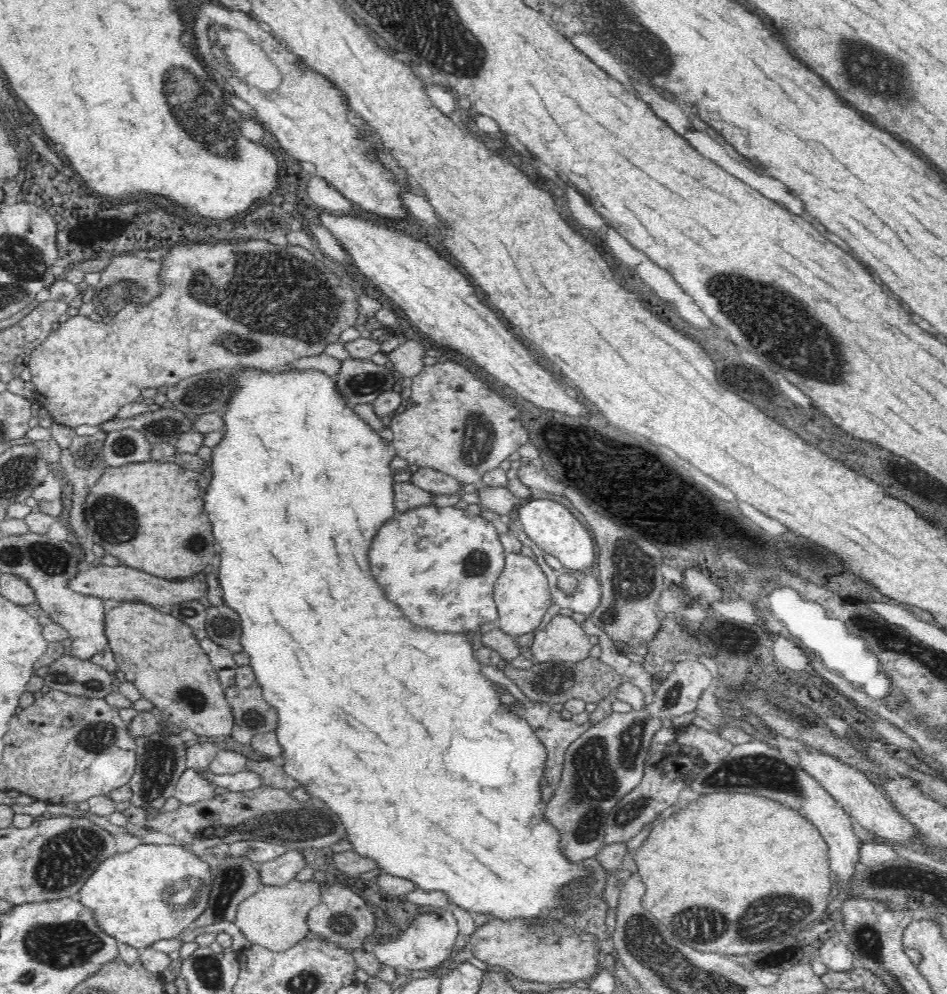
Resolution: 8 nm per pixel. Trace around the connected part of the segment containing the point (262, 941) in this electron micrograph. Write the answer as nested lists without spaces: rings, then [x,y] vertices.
[[[288,880],[284,885],[261,882],[261,886],[238,904],[234,923],[248,941],[272,951],[290,949],[309,933],[306,928],[308,912],[320,903],[320,886],[313,880]]]

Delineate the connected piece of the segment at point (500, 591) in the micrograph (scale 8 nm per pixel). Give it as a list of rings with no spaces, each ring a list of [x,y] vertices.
[[[523,552],[504,554],[504,566],[496,576],[493,591],[499,614],[497,625],[510,637],[534,633],[547,608],[553,604],[544,572],[536,561]]]

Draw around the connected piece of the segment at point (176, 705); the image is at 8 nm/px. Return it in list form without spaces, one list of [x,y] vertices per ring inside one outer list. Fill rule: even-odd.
[[[122,598],[106,603],[102,629],[117,670],[138,689],[142,698],[154,704],[154,711],[164,716],[169,728],[188,729],[208,739],[230,736],[233,718],[228,701],[191,626],[172,614],[156,610],[141,598]]]

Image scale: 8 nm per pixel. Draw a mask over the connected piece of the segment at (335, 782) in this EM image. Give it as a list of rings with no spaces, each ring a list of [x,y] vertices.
[[[240,368],[235,370],[234,380],[238,384],[236,389],[236,394],[232,397],[229,407],[226,408],[225,420],[226,420],[226,432],[224,438],[215,448],[213,448],[212,455],[212,466],[211,470],[213,472],[213,478],[209,484],[208,490],[204,496],[204,510],[208,514],[208,520],[212,524],[212,532],[216,536],[216,542],[220,544],[222,548],[222,558],[220,558],[220,580],[219,580],[219,591],[223,596],[224,604],[232,607],[238,614],[241,620],[242,632],[241,632],[241,643],[243,650],[249,654],[250,665],[255,672],[255,677],[257,682],[262,686],[262,691],[264,698],[277,708],[278,715],[278,726],[276,728],[276,733],[278,740],[283,748],[282,754],[282,765],[285,771],[293,776],[299,781],[300,785],[305,786],[312,794],[313,797],[317,797],[319,800],[323,800],[326,804],[330,805],[330,808],[337,814],[343,826],[348,832],[349,839],[353,842],[353,850],[358,854],[362,854],[367,857],[371,857],[377,861],[378,866],[385,873],[389,873],[396,876],[402,876],[406,879],[412,879],[418,887],[422,889],[430,890],[442,890],[448,893],[449,901],[456,903],[470,914],[475,913],[489,913],[494,915],[494,917],[502,917],[502,919],[508,919],[510,917],[518,917],[519,915],[526,915],[526,917],[534,917],[535,915],[552,915],[554,919],[566,919],[567,910],[555,910],[556,907],[561,908],[560,904],[552,904],[552,896],[558,892],[558,884],[560,882],[568,882],[572,880],[572,876],[583,875],[581,872],[581,863],[568,864],[560,854],[558,854],[558,848],[556,848],[556,840],[558,840],[558,832],[546,824],[542,820],[542,802],[538,798],[538,784],[540,784],[540,772],[542,772],[542,766],[544,766],[544,748],[542,744],[538,743],[536,735],[532,733],[530,725],[526,725],[526,721],[516,717],[516,715],[510,715],[510,713],[500,713],[498,711],[498,706],[500,706],[500,699],[496,697],[496,690],[490,684],[488,679],[479,672],[480,663],[473,656],[471,641],[466,638],[464,633],[444,633],[447,636],[439,636],[436,632],[430,632],[430,630],[422,630],[422,628],[414,628],[402,614],[398,614],[396,606],[392,606],[392,602],[388,602],[386,598],[382,598],[382,590],[374,584],[372,576],[368,574],[366,570],[366,558],[364,558],[364,548],[368,546],[368,536],[372,534],[372,530],[388,516],[392,516],[394,512],[395,505],[392,506],[392,491],[390,491],[390,484],[393,482],[393,471],[389,468],[389,461],[395,457],[395,451],[392,444],[386,445],[381,442],[381,438],[376,434],[371,428],[363,422],[353,412],[352,408],[347,407],[344,403],[342,397],[337,394],[334,388],[333,377],[326,377],[322,373],[316,373],[316,371],[308,372],[279,372],[278,374],[270,375],[267,370],[261,370],[258,368]]]

